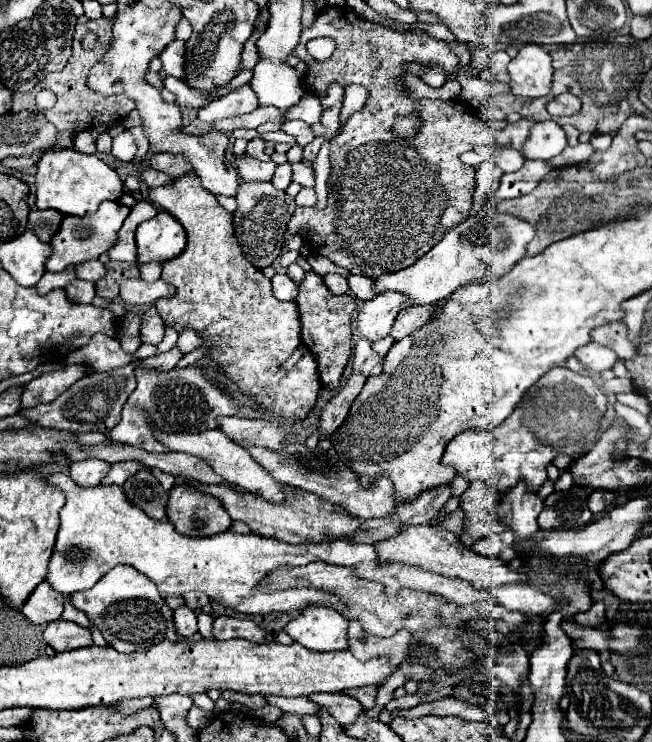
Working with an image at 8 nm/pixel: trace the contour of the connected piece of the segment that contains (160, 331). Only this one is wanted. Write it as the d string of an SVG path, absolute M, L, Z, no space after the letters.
M150 306L148 312L144 312L144 316L142 316L140 336L142 336L142 342L154 344L154 346L160 344L164 338L164 320L160 318L160 314L154 306Z

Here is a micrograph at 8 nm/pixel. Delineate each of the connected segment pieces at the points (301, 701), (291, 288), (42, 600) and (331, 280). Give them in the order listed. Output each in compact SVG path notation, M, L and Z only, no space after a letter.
M264 696L270 706L278 706L282 712L298 712L298 714L314 714L318 704L304 698L280 698L280 696Z
M276 274L272 278L272 288L274 288L274 296L280 302L294 302L298 296L298 286L286 274Z
M42 582L36 586L36 590L28 596L28 600L24 602L24 606L20 608L20 612L38 626L50 624L60 620L62 616L62 608L64 608L66 596L56 592L48 582Z
M326 274L324 276L324 282L326 282L326 286L328 286L328 290L332 294L346 294L350 290L346 278L340 276L340 274Z

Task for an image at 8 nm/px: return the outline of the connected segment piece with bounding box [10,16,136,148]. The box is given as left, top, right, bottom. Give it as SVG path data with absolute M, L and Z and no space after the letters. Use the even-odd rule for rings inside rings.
M80 16L78 22L76 22L76 34L74 34L74 42L72 42L72 56L66 64L64 70L60 72L50 72L46 74L46 78L28 94L14 94L14 104L12 104L12 110L10 112L20 112L20 110L36 110L36 104L34 104L34 96L36 92L40 92L42 88L46 90L52 90L56 96L58 96L58 102L54 108L50 108L46 112L46 118L60 130L60 148L70 148L72 142L74 142L74 136L80 134L82 130L88 130L88 128L96 128L96 126L110 126L116 122L116 118L124 118L128 116L134 108L136 108L136 102L130 100L128 96L124 94L118 94L118 96L110 96L110 98L104 98L100 96L98 92L94 92L92 88L88 88L88 68L92 68L96 62L100 62L104 58L104 54L110 50L110 42L112 42L112 24L114 24L114 16L112 18L98 18L98 20L88 20L86 16ZM86 32L96 32L98 34L98 44L94 46L94 50L86 52L80 44L82 36Z

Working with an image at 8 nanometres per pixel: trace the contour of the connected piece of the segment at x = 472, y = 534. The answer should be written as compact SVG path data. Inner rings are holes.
M484 480L470 482L468 490L460 496L460 508L466 514L466 528L460 536L462 544L472 546L480 538L510 530L506 524L496 524L496 520L492 518L492 510L500 504L500 500L500 494L496 494Z

